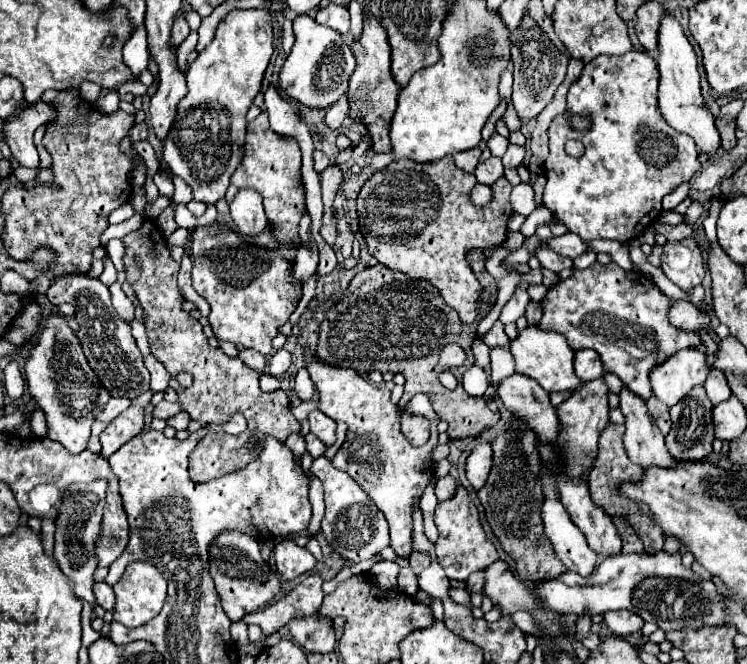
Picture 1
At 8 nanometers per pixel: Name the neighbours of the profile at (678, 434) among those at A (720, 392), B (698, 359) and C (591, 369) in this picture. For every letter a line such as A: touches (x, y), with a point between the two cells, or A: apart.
A: touches (708, 396)
B: touches (686, 396)
C: apart

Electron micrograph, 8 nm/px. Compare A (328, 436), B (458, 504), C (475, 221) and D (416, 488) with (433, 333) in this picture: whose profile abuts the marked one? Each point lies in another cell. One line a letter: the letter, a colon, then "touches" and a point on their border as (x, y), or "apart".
A: apart
B: apart
C: touches (440, 291)
D: touches (338, 365)

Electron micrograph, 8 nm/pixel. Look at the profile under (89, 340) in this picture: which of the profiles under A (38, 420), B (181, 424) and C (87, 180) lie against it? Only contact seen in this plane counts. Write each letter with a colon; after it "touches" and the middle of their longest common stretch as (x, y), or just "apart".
A: apart
B: apart
C: touches (60, 278)

